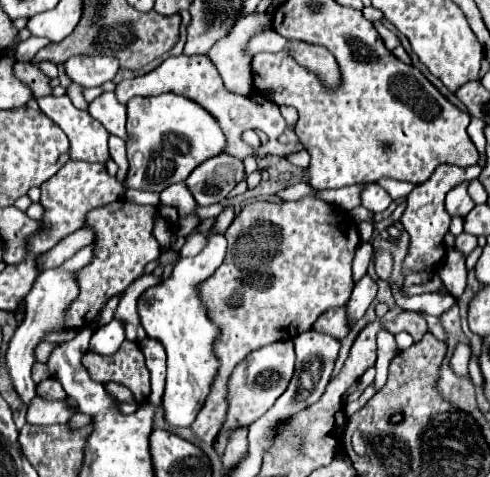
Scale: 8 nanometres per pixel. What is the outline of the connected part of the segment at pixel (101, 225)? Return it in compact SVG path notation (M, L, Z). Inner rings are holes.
M117 200L107 206L95 208L87 214L85 228L91 228L95 234L93 238L95 254L93 260L83 270L77 272L79 296L65 310L62 330L79 329L91 324L111 296L121 294L135 278L143 274L145 264L159 258L161 244L153 236L157 212L159 212L157 206L141 206L127 200Z

